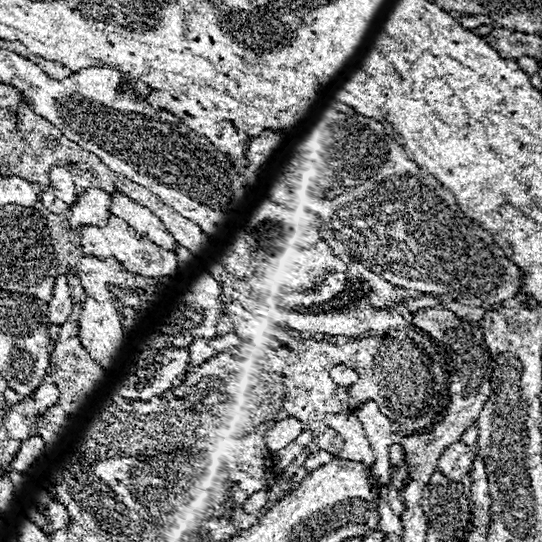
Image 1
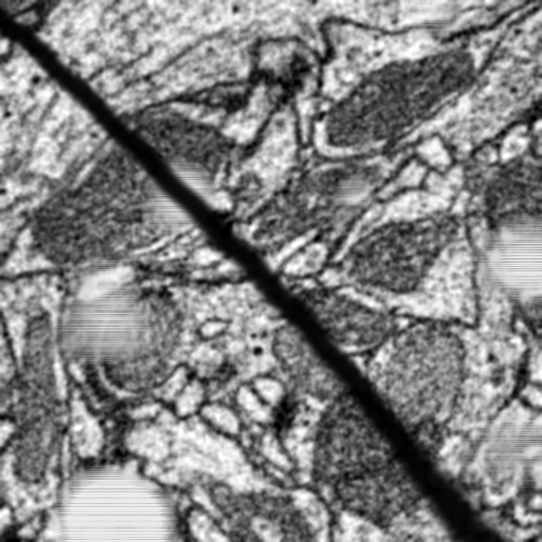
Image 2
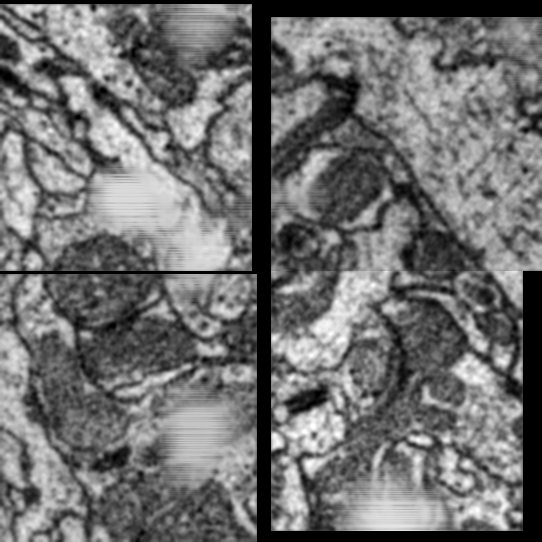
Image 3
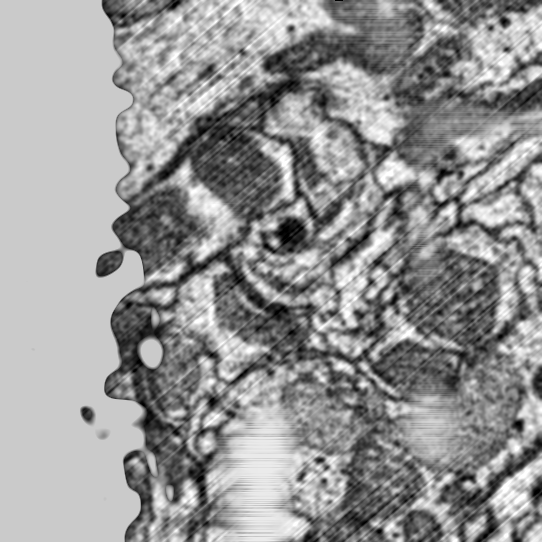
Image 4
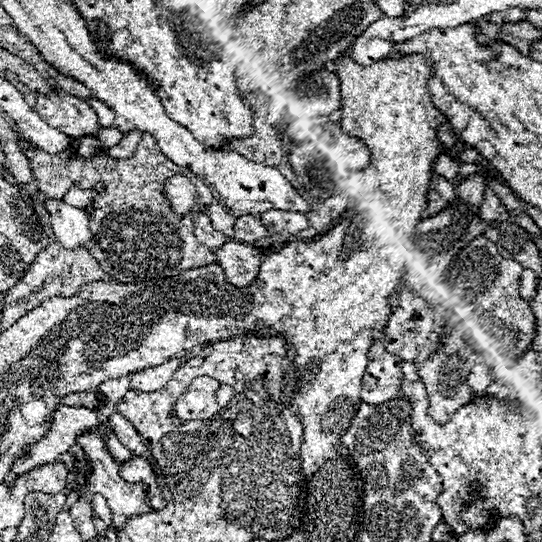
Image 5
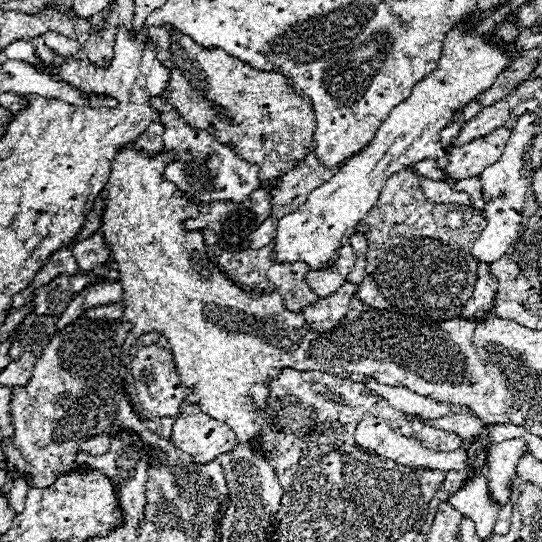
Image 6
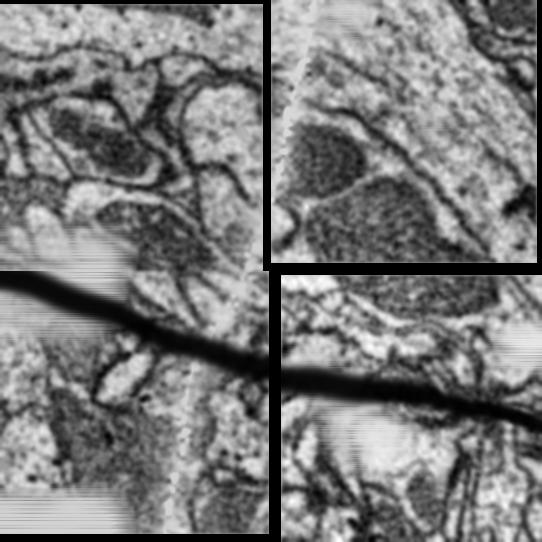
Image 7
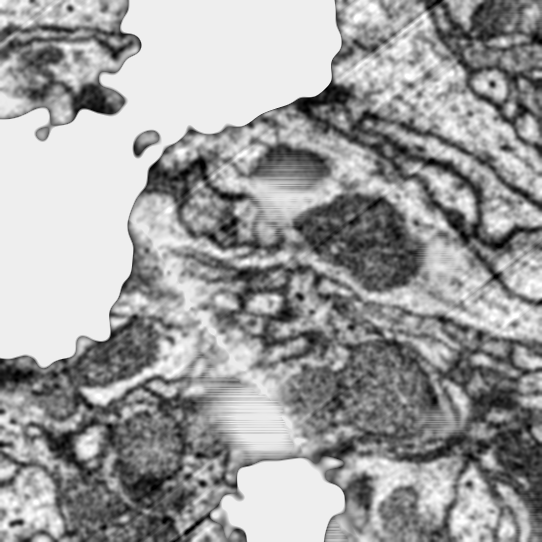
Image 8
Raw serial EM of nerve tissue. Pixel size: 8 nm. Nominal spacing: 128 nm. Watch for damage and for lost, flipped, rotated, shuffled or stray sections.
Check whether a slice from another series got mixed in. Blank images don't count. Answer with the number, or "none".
none

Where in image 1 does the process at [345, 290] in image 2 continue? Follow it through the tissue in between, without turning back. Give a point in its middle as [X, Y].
[192, 316]

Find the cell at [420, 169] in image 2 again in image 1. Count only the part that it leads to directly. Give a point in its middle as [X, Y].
[144, 220]

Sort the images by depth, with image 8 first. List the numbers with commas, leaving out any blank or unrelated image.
8, 7, 2, 1, 4, 3, 6, 5

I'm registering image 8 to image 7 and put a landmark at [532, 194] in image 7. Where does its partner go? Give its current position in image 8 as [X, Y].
[515, 198]

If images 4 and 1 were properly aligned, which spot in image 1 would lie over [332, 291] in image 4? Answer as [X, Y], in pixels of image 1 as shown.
[230, 290]

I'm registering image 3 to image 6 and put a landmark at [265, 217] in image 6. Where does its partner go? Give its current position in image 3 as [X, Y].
[276, 233]

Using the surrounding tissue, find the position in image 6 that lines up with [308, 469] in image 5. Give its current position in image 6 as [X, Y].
[274, 517]

